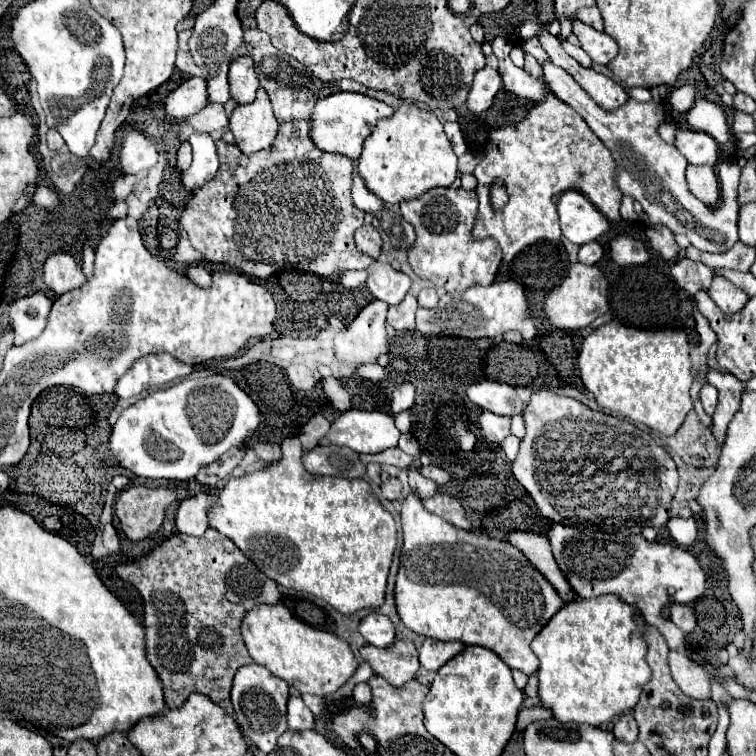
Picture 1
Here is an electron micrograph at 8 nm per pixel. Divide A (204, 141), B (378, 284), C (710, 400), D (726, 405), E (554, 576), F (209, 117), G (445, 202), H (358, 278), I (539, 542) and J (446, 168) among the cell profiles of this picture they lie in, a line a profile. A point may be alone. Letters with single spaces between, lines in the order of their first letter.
A
B
C
D
E I
F
G
H
J

